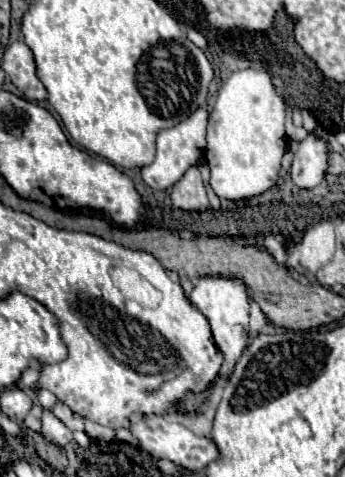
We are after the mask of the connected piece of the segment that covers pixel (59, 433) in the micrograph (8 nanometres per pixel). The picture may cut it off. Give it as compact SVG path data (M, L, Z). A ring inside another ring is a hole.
M44 409L44 413L42 413L40 433L46 441L50 441L52 445L58 445L58 447L72 443L72 431L66 425L60 425L60 419L48 409Z

